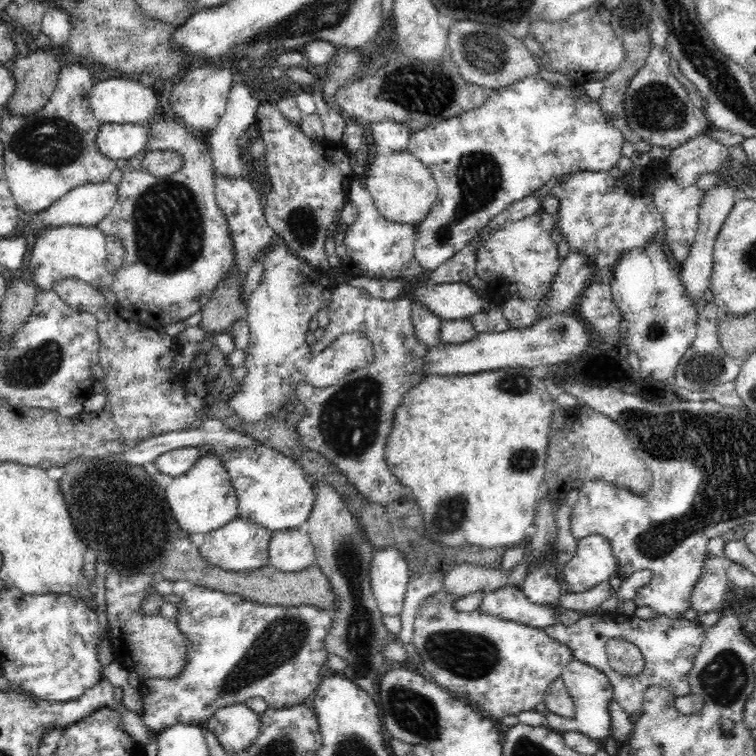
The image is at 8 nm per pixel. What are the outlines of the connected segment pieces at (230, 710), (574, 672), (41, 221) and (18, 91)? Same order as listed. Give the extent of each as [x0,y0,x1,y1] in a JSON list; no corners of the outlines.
[[204,702,261,751],[547,661,613,747],[30,182,118,230],[6,49,62,115]]

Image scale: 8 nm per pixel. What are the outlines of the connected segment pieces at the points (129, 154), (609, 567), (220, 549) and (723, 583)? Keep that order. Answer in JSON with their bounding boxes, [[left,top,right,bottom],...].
[[97,123,148,160],[560,535,616,592],[199,516,273,573],[691,553,731,614]]

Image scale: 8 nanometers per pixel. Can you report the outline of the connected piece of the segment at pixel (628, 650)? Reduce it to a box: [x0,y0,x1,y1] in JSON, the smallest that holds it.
[605,638,645,675]

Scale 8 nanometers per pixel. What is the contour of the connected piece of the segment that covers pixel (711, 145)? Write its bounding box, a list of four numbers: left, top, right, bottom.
[644,135,748,263]

